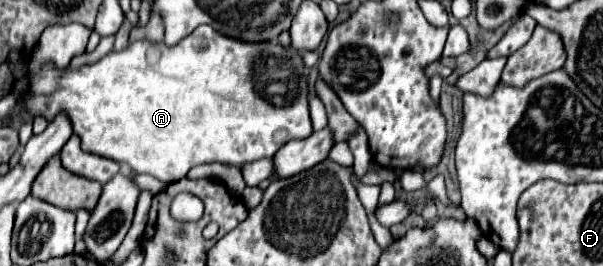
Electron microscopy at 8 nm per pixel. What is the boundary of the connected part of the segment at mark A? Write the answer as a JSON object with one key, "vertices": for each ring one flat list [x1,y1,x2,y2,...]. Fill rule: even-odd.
{"vertices":[[199,26,191,36,187,36,183,42,179,42,177,46,173,46,173,48,169,48,169,46,165,46,165,44,157,44,157,42,151,42,151,40,137,40,137,42,133,42,129,48,125,48,123,52,109,52,107,56,103,56,101,60,97,60,97,62,93,62,93,64,85,64,85,66,81,66,81,68,77,68,77,70,67,70,67,68,55,68,55,64,51,64,51,62,47,62,45,66,41,66,41,70,37,72,37,74,33,74,31,78,29,78,29,82,27,82,27,94,25,94,25,104,23,104,23,110,27,112,27,114,31,114,33,118,37,118,37,116,43,116,43,118,47,118,47,122,53,122,53,118,57,116,57,114,65,114,67,118,69,118,69,122,71,122,71,128,73,128,73,134,75,136,79,136,79,140,81,140,81,150,83,152,89,152,89,154,97,154,97,156,103,156,103,158,109,158,109,160,115,160,115,162,119,162,119,164,127,164,135,174,151,174,153,178,157,178,157,180,161,180,161,182,165,182,165,184,171,184,171,182,177,182,177,180,181,180,183,176,187,176,187,172,193,168,193,166,199,166,199,164,211,164,211,162,221,162,221,164,233,164,233,166,243,166,245,162,255,162,255,160,261,160,261,158,273,158,275,156,275,152,283,146,283,144,287,144,289,140,295,140,295,138,307,138,313,130,311,130,311,118,309,118,309,104,307,104,307,78,305,78,305,66,303,66,303,60,301,60,301,56,291,56,291,46,289,48,283,48,279,42,263,42,263,46,259,46,259,44,247,44,247,42,235,42,233,38,223,38,219,32,215,32,211,26],[267,98,277,98,277,106,271,102,271,100,267,100]]}

